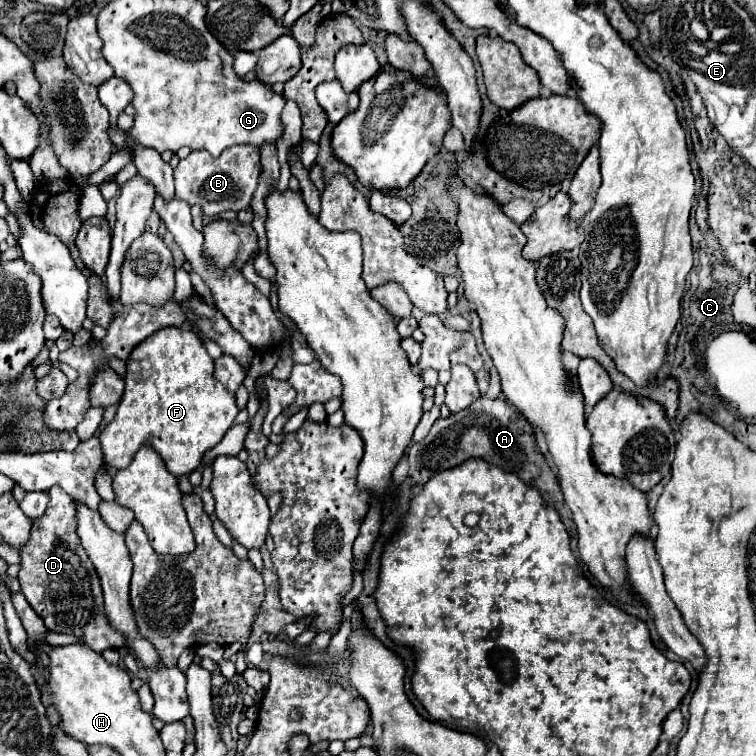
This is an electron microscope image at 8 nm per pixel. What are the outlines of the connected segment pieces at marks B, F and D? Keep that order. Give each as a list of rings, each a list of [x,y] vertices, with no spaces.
[[[234,145],[226,149],[218,159],[212,159],[206,151],[192,151],[174,169],[176,195],[188,205],[200,205],[208,217],[224,211],[238,213],[250,209],[250,201],[258,187],[260,173],[262,173],[260,149],[252,145]]]
[[[164,327],[152,333],[142,343],[138,343],[126,361],[124,383],[126,389],[118,403],[118,411],[114,419],[106,425],[106,429],[100,433],[104,463],[108,463],[114,469],[126,467],[132,461],[132,455],[138,451],[138,447],[142,443],[150,443],[164,459],[172,475],[188,475],[194,469],[198,469],[202,455],[220,443],[224,433],[232,427],[234,417],[238,415],[234,395],[230,395],[222,387],[222,383],[214,379],[214,359],[210,359],[204,343],[190,329]]]
[[[62,487],[50,489],[48,509],[32,523],[30,541],[20,549],[20,555],[22,593],[50,631],[76,635],[98,653],[124,647],[124,637],[106,623],[100,579],[76,535],[76,503]]]

